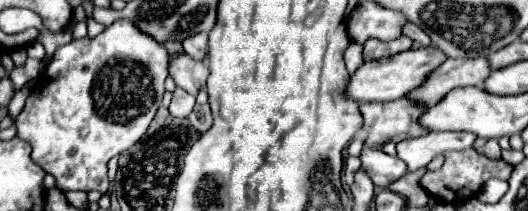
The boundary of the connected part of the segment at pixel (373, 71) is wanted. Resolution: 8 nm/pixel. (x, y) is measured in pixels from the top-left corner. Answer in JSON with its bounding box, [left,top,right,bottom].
[346,46,446,102]

